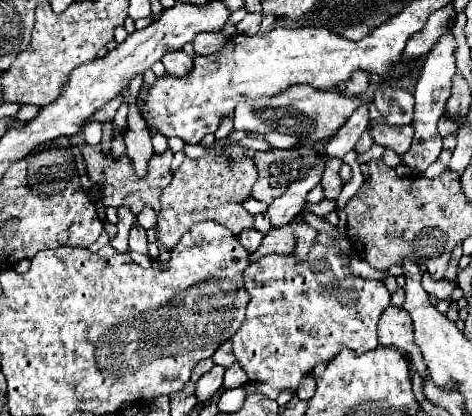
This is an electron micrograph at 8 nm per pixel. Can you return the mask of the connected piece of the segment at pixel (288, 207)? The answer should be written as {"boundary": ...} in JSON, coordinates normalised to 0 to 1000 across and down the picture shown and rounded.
{"boundary":[[[674,385],[644,433],[614,442],[614,452],[568,495],[568,524],[581,553],[610,543],[614,529],[640,510],[648,466],[682,433],[682,413],[686,413],[686,394],[682,385]]]}

